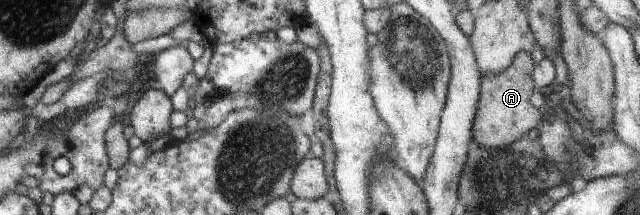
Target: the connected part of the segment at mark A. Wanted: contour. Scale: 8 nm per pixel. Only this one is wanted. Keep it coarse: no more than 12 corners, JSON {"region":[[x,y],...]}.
{"region":[[530,54],[482,76],[473,123],[480,147],[504,149],[538,128]]}

